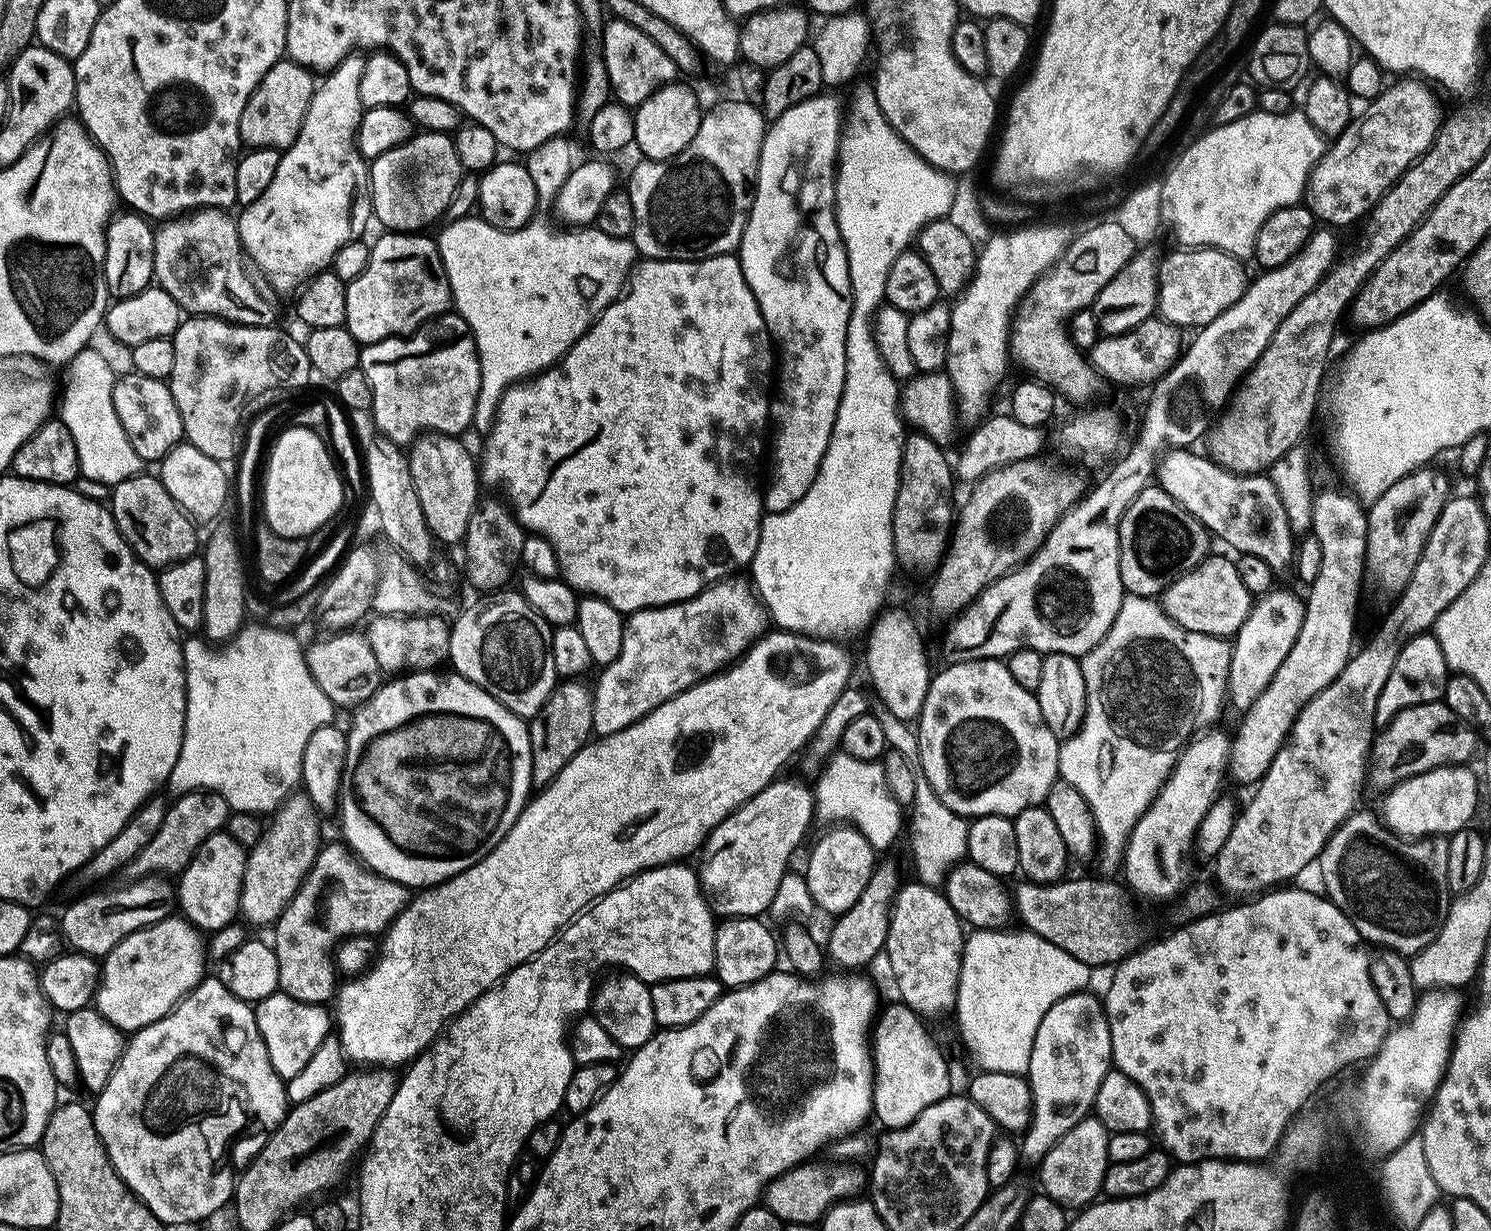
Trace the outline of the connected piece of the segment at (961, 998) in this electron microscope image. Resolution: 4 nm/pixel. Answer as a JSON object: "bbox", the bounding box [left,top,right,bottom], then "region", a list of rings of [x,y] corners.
{"bbox":[954,930,1094,1076],"region":[[[976,930],[965,939],[954,1015],[960,1023],[965,1044],[976,1055],[983,1071],[1019,1076],[1028,1071],[1034,1034],[1038,1034],[1038,1026],[1042,1018],[1046,1018],[1046,1010],[1070,994],[1085,991],[1089,987],[1088,979],[1094,972],[1074,955],[1054,946],[1054,942],[1046,942],[1046,938],[1035,936],[1027,930],[1008,931]]]}

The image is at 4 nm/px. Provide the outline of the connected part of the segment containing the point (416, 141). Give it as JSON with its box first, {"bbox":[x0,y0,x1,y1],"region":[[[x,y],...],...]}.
{"bbox":[370,131,465,233],"region":[[[417,131],[404,144],[386,150],[377,160],[370,164],[370,191],[372,193],[372,210],[375,219],[381,220],[388,230],[415,233],[424,230],[431,220],[440,220],[446,206],[454,198],[460,181],[465,175],[464,167],[460,164],[455,139],[446,132]]]}

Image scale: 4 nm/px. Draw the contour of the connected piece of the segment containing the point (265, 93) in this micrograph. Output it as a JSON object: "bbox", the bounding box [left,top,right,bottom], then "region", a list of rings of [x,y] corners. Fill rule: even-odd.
{"bbox":[240,58,317,149],"region":[[[285,58],[270,66],[258,82],[254,94],[246,102],[240,119],[240,139],[249,149],[253,148],[289,148],[302,130],[302,122],[310,106],[310,100],[316,92],[317,77],[312,77],[304,64],[291,58]]]}

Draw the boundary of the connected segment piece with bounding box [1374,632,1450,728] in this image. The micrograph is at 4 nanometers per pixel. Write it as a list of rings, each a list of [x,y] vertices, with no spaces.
[[[1423,632],[1409,637],[1401,645],[1399,658],[1395,662],[1390,678],[1375,697],[1377,700],[1374,706],[1374,722],[1377,727],[1383,728],[1388,725],[1401,710],[1412,705],[1441,701],[1449,675],[1450,669],[1445,661],[1443,650],[1433,633]]]

